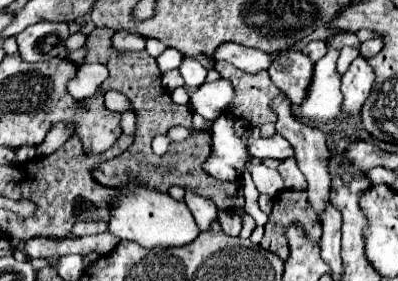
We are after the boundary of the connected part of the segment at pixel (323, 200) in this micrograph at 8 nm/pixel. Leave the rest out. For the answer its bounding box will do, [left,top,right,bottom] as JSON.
[273,97,331,217]

